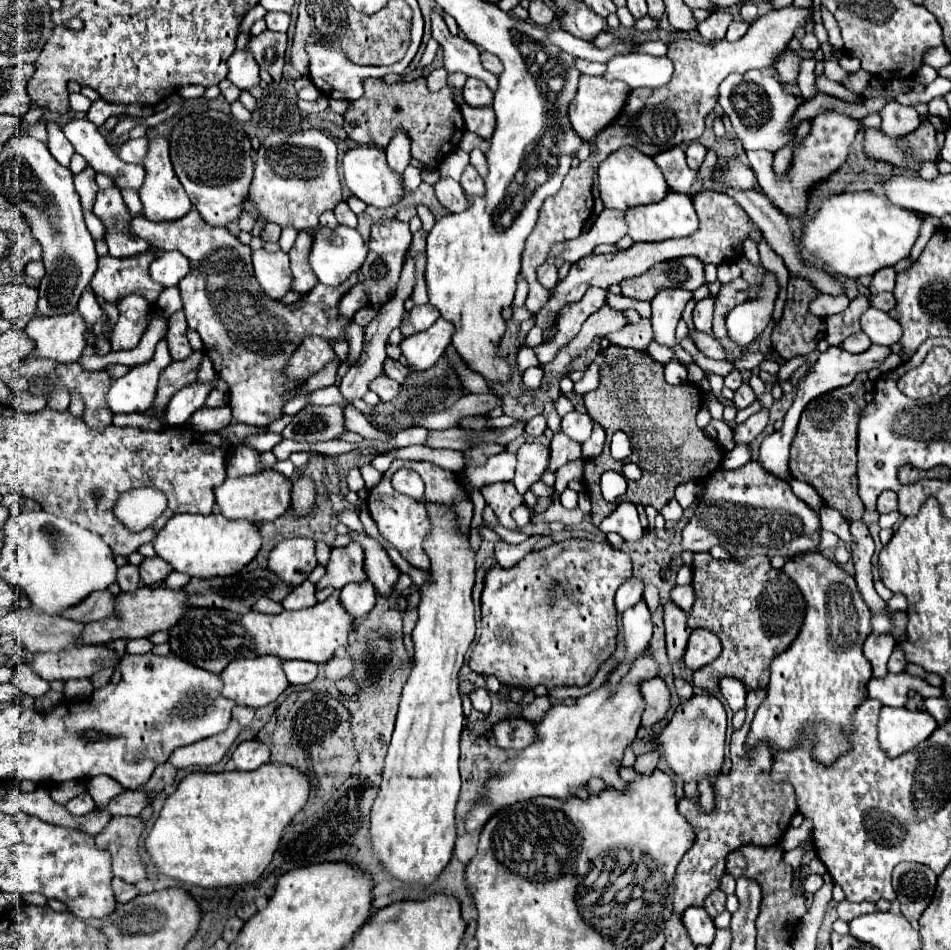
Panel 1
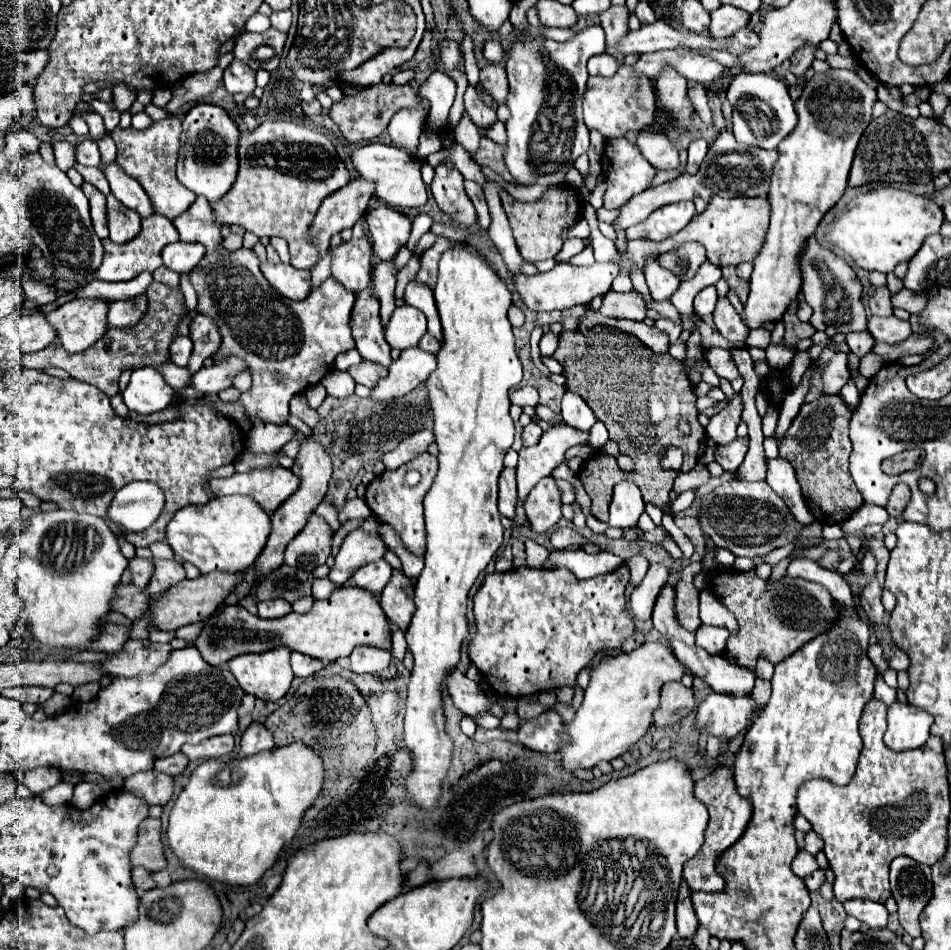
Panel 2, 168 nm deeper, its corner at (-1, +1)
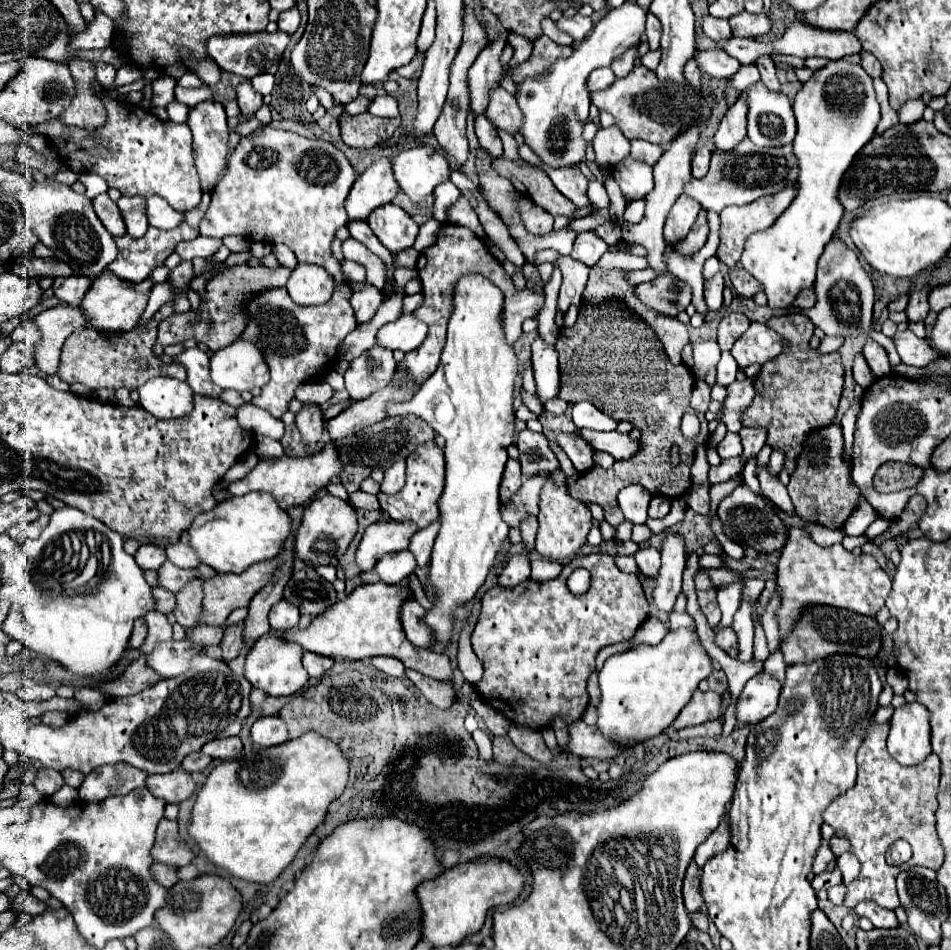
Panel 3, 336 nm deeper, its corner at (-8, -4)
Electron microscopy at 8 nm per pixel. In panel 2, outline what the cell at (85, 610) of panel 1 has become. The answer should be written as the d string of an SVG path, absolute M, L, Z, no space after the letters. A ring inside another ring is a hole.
M121 584L115 590L115 598L111 602L111 610L113 612L121 612L123 616L137 620L145 612L147 600L149 600L149 596L141 588L137 588L133 584L127 584L127 586Z

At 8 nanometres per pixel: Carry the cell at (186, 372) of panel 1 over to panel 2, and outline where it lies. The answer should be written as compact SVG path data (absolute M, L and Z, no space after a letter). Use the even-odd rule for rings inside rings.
M198 314L192 319L190 338L193 342L193 351L187 369L191 374L195 374L197 370L203 368L204 360L213 356L213 352L217 352L221 340L219 340L217 324L213 324L213 320L209 320L209 316L204 314Z

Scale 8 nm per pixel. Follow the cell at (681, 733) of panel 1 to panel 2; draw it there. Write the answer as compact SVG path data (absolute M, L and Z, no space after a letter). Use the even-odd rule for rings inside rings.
M709 694L697 708L695 730L705 736L717 736L723 742L733 740L753 716L755 704L751 696L733 698L725 694Z

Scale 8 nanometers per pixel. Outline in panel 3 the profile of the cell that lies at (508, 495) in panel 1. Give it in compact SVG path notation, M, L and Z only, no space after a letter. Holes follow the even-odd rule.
M516 459L506 461L504 467L504 475L502 475L502 483L500 483L500 499L508 501L522 485L522 471L520 471L520 463Z

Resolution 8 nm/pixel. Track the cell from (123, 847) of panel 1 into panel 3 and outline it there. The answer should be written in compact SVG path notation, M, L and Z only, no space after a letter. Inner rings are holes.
M162 819L158 823L156 843L152 847L152 857L154 857L154 861L174 865L174 867L184 867L194 859L192 849L178 835L178 823L176 821Z

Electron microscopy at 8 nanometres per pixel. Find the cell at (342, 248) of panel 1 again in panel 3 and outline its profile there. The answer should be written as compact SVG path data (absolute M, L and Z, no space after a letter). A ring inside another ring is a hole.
M366 285L362 291L352 293L352 307L358 323L368 323L382 303L382 293L374 285Z

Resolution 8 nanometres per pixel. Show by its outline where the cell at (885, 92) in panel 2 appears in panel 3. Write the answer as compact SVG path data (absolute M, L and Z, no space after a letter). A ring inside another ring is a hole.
M908 101L908 105L904 105L904 109L900 109L898 117L900 117L900 123L902 125L912 125L916 121L922 119L922 113L924 113L924 103L922 101Z

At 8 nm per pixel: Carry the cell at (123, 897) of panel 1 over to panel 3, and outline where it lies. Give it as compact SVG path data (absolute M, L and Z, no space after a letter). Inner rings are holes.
M154 863L154 865L152 865L152 871L154 871L156 879L162 881L162 885L164 885L166 889L170 889L170 887L174 887L174 885L178 883L178 869L172 867L172 865Z

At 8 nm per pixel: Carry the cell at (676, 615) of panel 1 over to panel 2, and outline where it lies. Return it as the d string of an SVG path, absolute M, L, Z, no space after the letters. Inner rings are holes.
M691 562L683 568L681 580L675 586L675 614L681 628L687 632L695 632L701 626L699 620L699 592L693 586L693 578L703 572L701 562Z

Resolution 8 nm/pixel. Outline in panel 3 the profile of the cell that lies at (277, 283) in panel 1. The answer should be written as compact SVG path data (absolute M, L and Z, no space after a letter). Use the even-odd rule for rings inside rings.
M298 263L292 271L286 289L298 305L322 305L334 293L334 281L322 265Z

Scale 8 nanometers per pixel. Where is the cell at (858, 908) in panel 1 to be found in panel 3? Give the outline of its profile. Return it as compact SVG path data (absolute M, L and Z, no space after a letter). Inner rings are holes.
M860 903L854 907L854 911L858 913L858 917L866 917L874 923L874 927L884 927L884 929L890 929L890 927L896 927L898 925L898 919L896 919L896 913L894 911L888 911L888 909L882 909L880 905L876 903Z

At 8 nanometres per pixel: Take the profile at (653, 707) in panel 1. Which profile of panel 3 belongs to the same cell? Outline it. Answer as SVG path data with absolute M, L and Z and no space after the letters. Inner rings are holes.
M696 689L690 703L680 711L678 719L674 721L674 727L684 729L718 719L722 715L722 699L724 693L716 693L716 691L702 693L700 689Z

